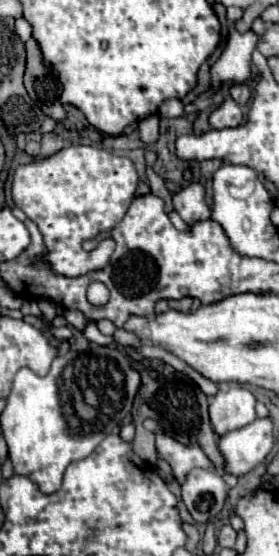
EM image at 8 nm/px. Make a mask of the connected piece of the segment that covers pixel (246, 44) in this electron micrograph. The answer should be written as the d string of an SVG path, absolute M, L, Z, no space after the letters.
M234 26L228 28L228 40L222 56L210 68L210 88L200 94L200 98L210 98L220 90L224 84L240 84L250 78L250 62L252 52L256 50L260 36L252 30L238 32Z

